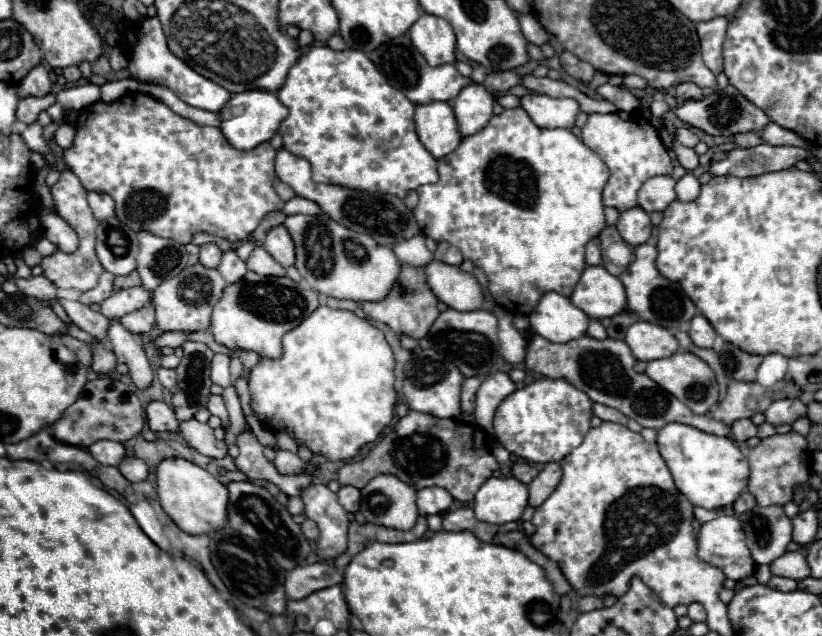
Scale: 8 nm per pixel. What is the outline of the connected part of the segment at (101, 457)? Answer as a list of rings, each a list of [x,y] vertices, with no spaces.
[[[97,440],[95,444],[89,446],[91,456],[107,466],[119,466],[119,462],[125,458],[125,448],[121,442],[113,440]]]

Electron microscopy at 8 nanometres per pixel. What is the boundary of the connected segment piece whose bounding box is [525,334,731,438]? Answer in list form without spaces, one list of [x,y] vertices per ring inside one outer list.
[[[531,334],[527,342],[527,356],[525,356],[525,366],[531,372],[541,374],[545,378],[567,380],[575,388],[583,390],[593,402],[611,406],[621,414],[625,414],[627,418],[637,420],[641,426],[659,430],[669,422],[679,422],[679,424],[689,424],[701,432],[731,438],[727,424],[717,422],[709,416],[693,414],[673,394],[667,392],[665,396],[665,390],[659,384],[655,384],[647,374],[637,374],[633,370],[633,364],[635,364],[635,358],[623,340],[613,340],[613,338],[595,340],[587,334],[565,344],[553,344],[543,336]]]

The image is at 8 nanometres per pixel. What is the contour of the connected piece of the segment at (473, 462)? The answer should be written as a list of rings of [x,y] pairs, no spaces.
[[[409,412],[393,430],[377,442],[369,456],[359,462],[349,462],[339,470],[341,486],[363,488],[369,480],[381,474],[393,474],[415,490],[427,486],[445,488],[459,502],[473,502],[479,486],[499,470],[499,462],[489,450],[487,436],[481,428],[457,422],[453,418],[441,420],[421,412]]]

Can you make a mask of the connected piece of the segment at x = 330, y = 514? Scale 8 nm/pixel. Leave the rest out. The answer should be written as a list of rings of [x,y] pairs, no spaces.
[[[309,484],[301,492],[305,504],[305,516],[313,520],[321,532],[317,540],[317,554],[323,560],[333,560],[347,550],[349,516],[325,484]]]

